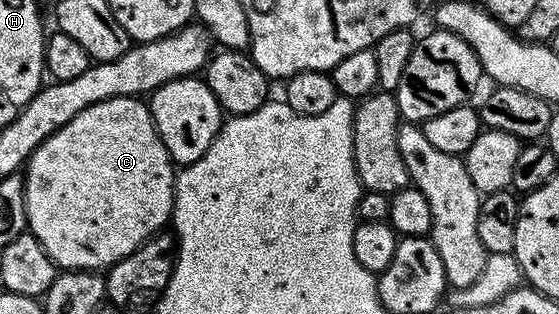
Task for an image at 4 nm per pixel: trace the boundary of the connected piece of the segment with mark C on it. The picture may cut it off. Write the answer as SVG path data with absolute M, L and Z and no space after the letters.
M114 97L102 101L81 111L81 115L65 123L65 127L32 151L25 165L28 230L60 270L106 271L140 249L170 222L176 172L165 143L155 130L150 108L140 98Z

